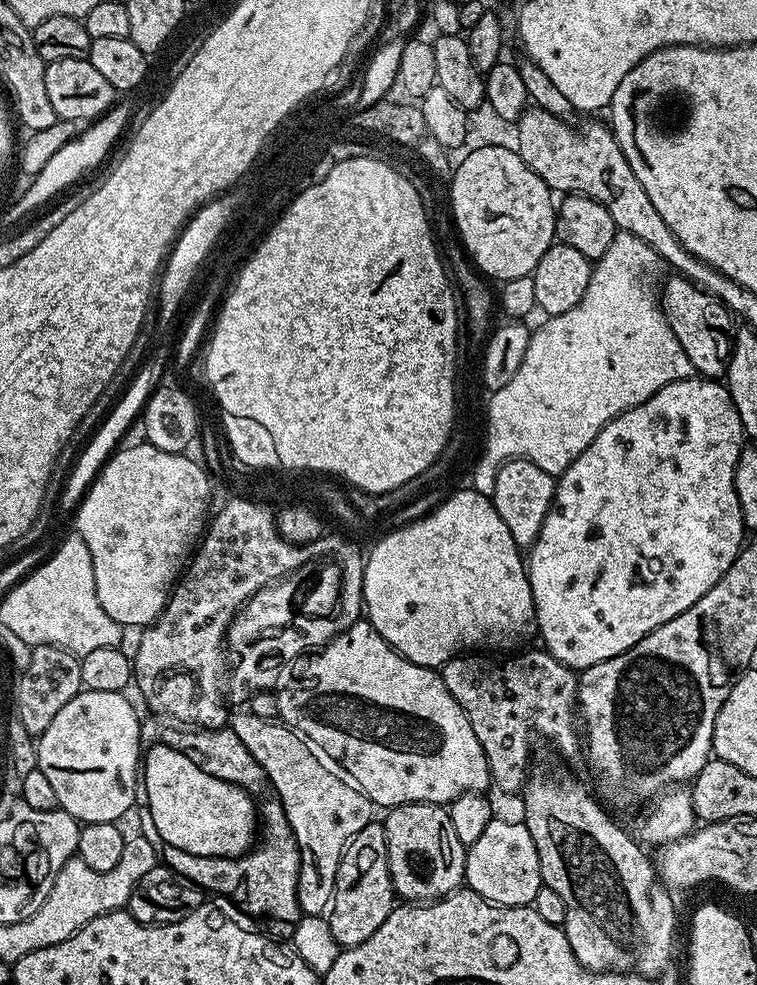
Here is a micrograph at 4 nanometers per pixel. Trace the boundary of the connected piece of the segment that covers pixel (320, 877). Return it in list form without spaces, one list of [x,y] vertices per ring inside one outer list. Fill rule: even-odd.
[[[241,710],[236,717],[231,717],[230,726],[234,734],[254,754],[256,761],[266,770],[271,791],[276,793],[276,798],[284,808],[286,818],[292,827],[294,838],[298,846],[308,855],[312,855],[312,860],[301,859],[300,881],[298,882],[298,902],[300,910],[304,916],[324,916],[329,911],[332,903],[332,895],[336,893],[336,875],[340,859],[343,858],[348,844],[367,824],[373,823],[374,805],[365,792],[361,792],[351,780],[345,778],[341,773],[334,770],[326,770],[322,762],[316,757],[316,752],[299,732],[293,728],[287,728],[283,722],[276,720],[264,720],[261,716],[255,716],[253,712]]]

